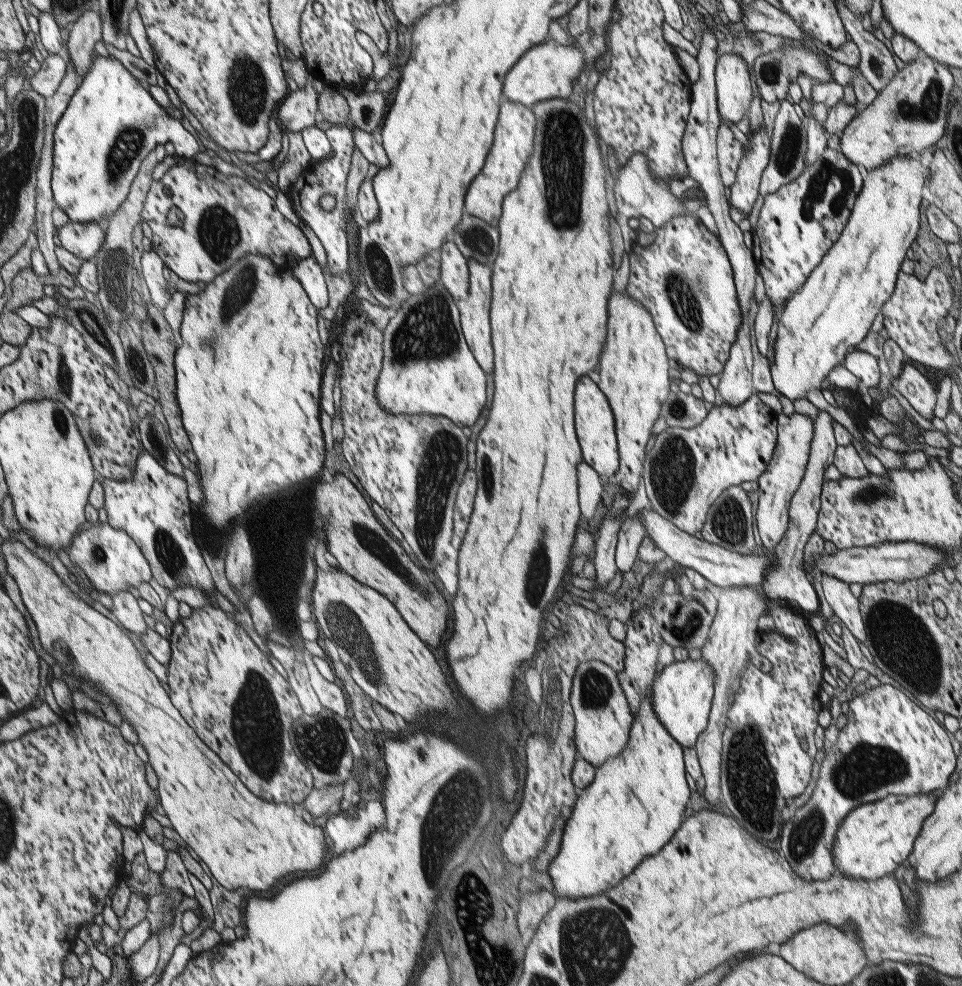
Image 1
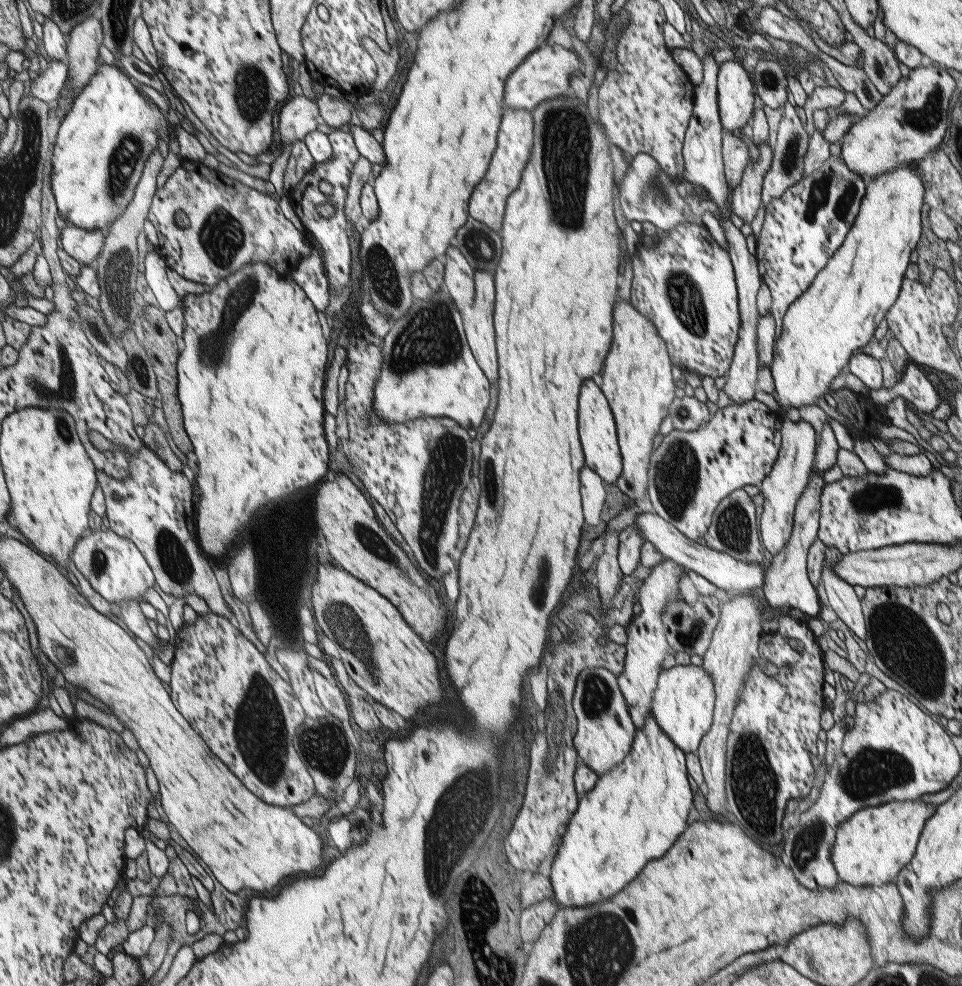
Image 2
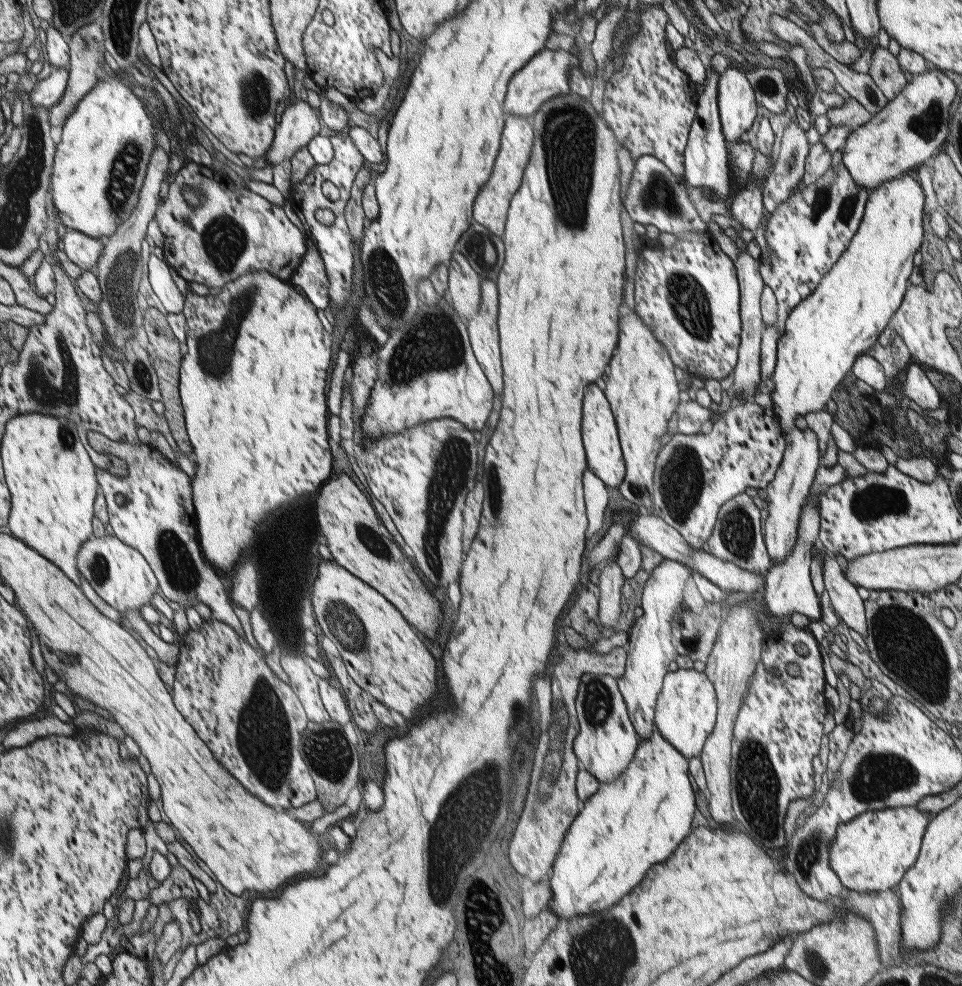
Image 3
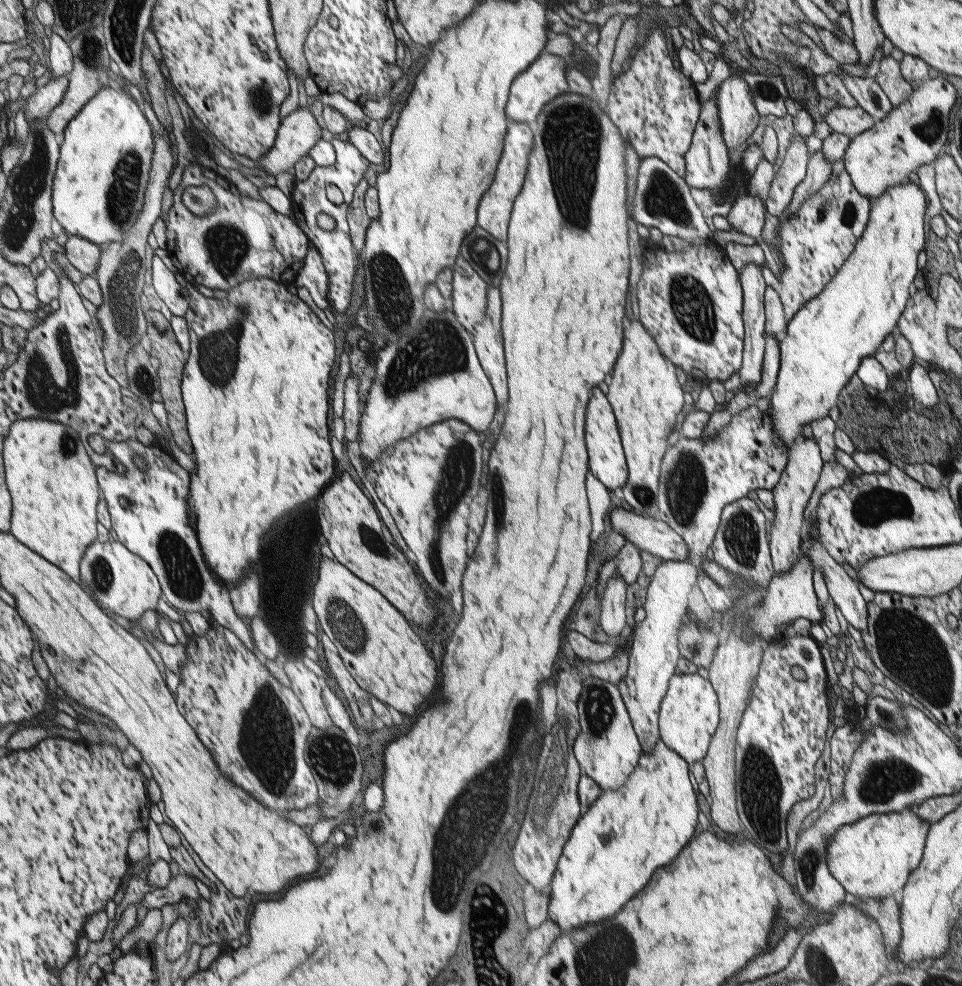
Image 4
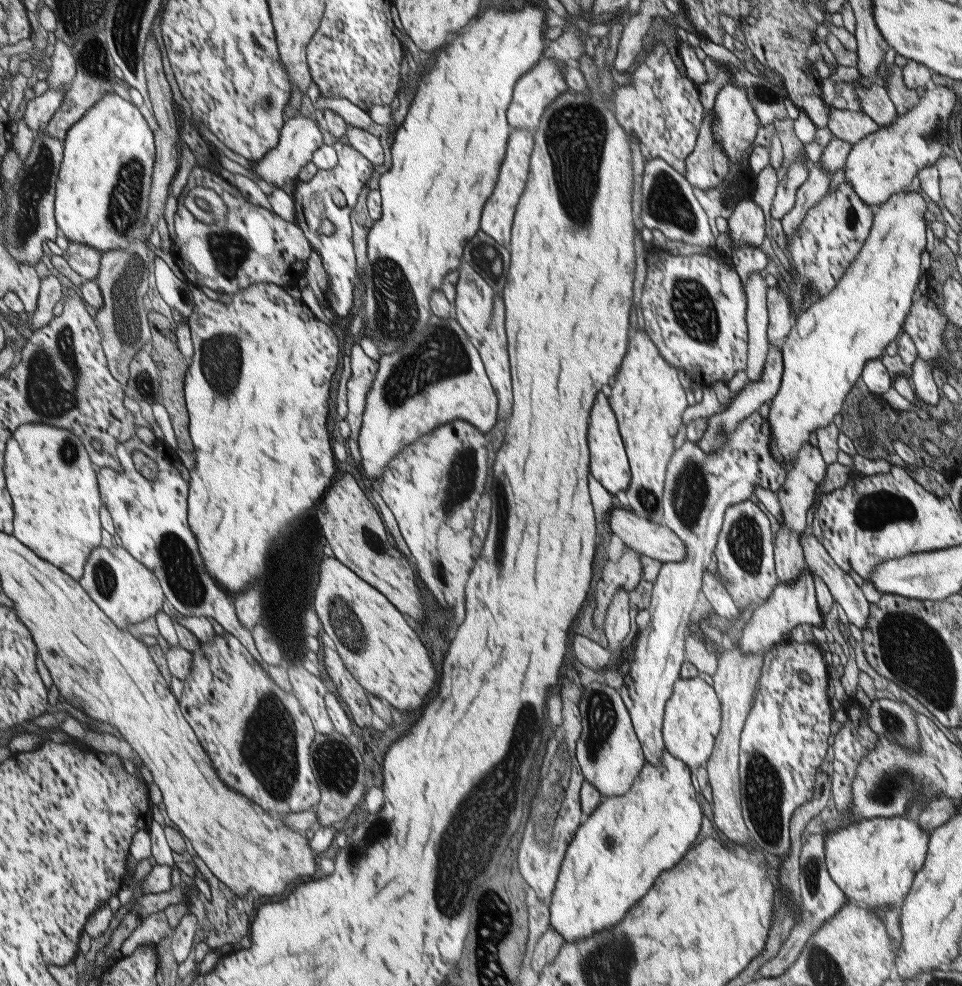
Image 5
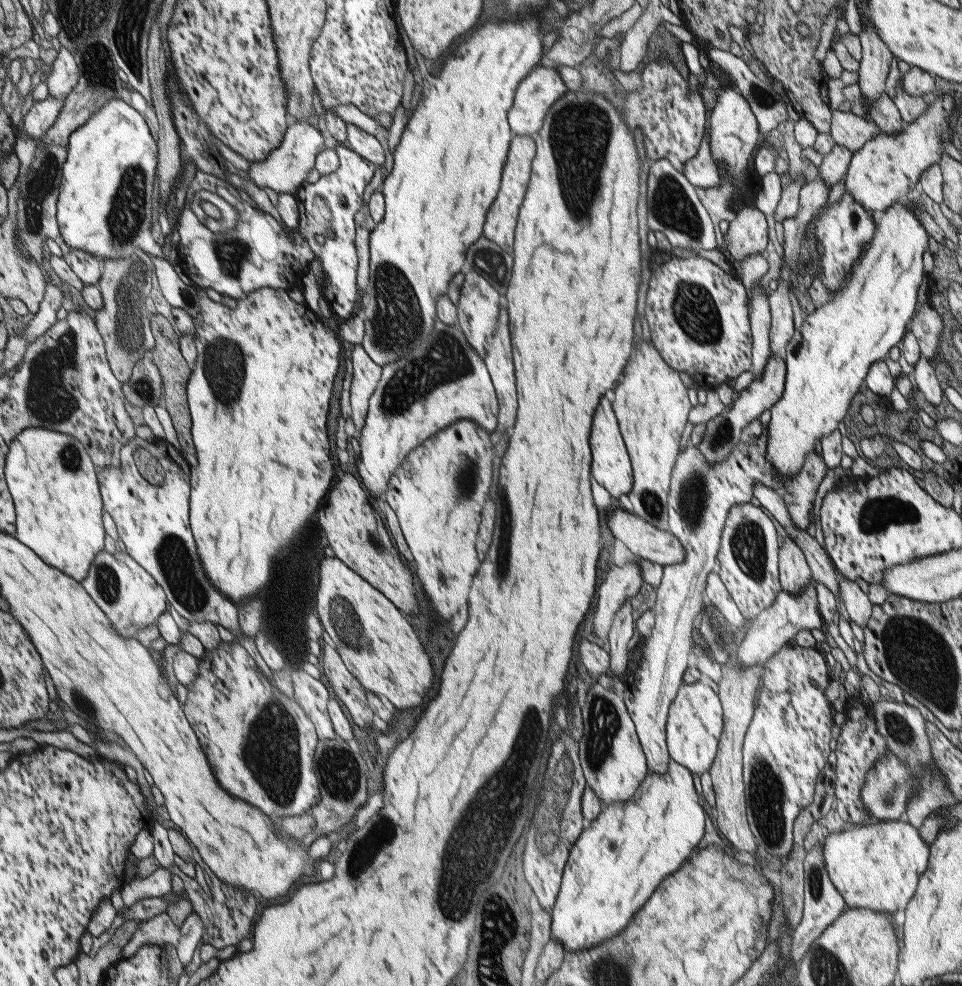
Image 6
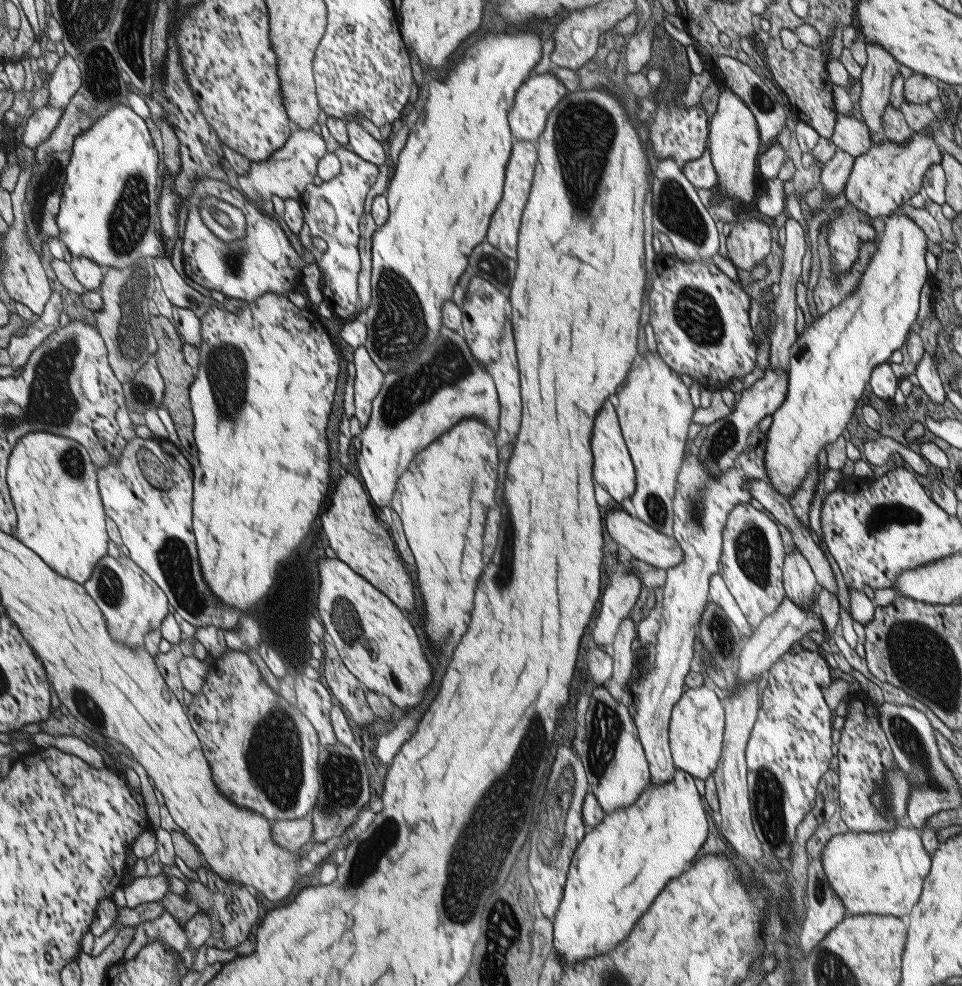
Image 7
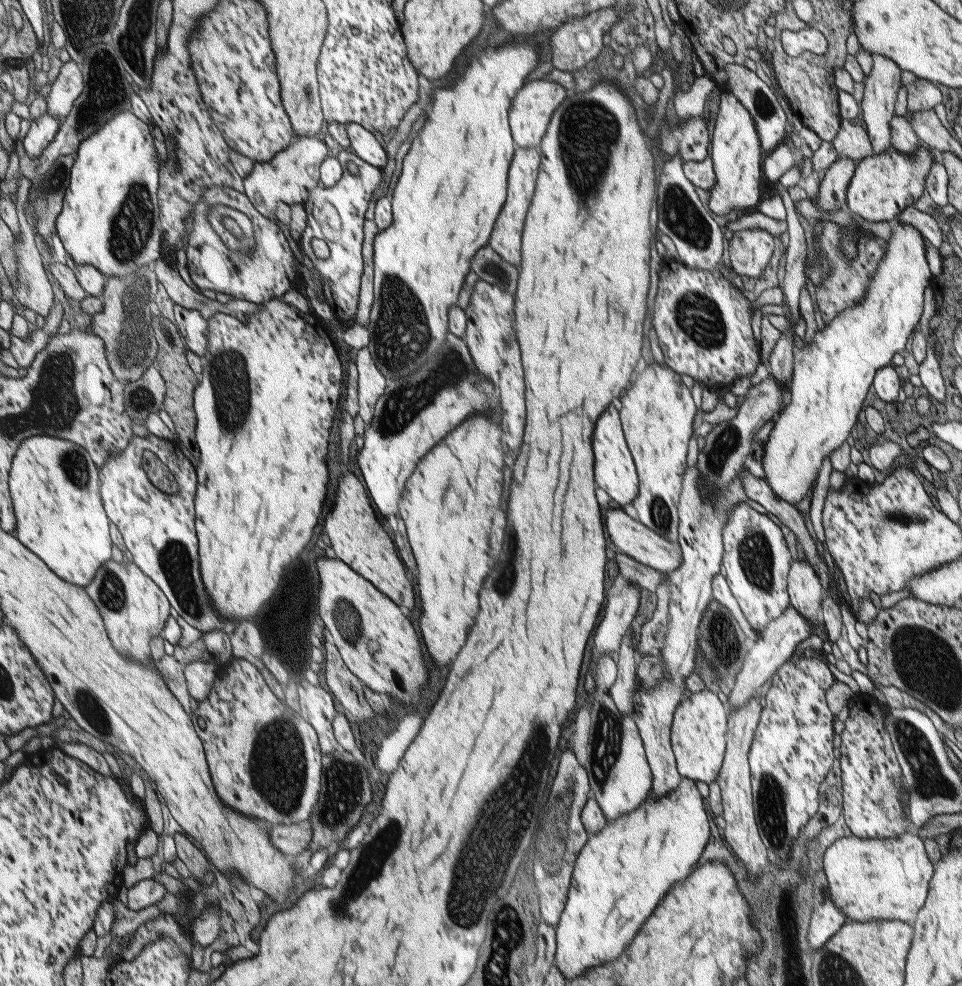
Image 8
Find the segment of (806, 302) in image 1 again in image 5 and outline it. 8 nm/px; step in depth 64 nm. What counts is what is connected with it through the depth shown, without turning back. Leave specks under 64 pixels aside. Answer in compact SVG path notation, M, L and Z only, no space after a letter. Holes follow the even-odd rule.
M900 191L873 209L874 232L870 232L870 240L866 240L860 254L846 268L842 279L838 280L838 286L813 301L806 311L798 313L796 324L782 345L784 373L776 396L769 403L767 420L771 427L771 456L779 462L787 462L790 467L801 446L810 440L810 432L832 424L834 414L840 413L842 400L846 399L846 394L860 378L866 362L880 358L886 344L900 332L900 326L912 305L912 294L920 278L920 267L923 267L921 254L928 247L926 200L918 192Z

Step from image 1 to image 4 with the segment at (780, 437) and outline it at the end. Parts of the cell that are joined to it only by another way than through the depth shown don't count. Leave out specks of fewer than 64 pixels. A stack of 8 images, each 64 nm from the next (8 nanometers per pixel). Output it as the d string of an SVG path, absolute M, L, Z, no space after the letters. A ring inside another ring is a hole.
M799 436L787 450L787 464L780 475L780 481L772 490L775 503L774 521L768 532L768 544L770 544L770 556L776 574L787 572L793 563L800 557L801 540L805 530L804 509L812 497L812 492L820 479L820 471L823 468L823 459L818 444L814 438Z

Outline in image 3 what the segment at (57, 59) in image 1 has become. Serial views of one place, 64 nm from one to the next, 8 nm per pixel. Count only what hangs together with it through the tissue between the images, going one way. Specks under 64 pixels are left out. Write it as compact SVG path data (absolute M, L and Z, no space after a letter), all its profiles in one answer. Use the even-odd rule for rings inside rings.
M53 67L51 75L37 83L30 94L34 105L52 109L57 106L67 94L71 80L71 69L68 67Z

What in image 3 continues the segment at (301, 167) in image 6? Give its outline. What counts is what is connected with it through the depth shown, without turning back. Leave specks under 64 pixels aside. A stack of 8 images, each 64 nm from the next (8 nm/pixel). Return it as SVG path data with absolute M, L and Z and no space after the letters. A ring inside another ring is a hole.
M305 97L290 104L278 128L278 138L266 156L269 164L274 166L283 160L294 160L302 147L309 147L312 139L322 132L320 116L321 109L314 108Z

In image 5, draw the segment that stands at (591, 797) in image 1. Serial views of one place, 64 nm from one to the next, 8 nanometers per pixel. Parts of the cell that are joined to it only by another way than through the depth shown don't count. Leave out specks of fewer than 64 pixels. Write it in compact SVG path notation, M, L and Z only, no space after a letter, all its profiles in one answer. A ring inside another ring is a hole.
M664 748L658 765L645 761L630 791L624 795L602 798L594 813L588 815L586 821L576 829L576 835L568 844L560 865L549 905L550 924L564 940L573 942L615 926L624 918L628 908L650 890L658 875L676 865L692 847L700 832L702 808L696 800L696 790L690 776L688 765Z

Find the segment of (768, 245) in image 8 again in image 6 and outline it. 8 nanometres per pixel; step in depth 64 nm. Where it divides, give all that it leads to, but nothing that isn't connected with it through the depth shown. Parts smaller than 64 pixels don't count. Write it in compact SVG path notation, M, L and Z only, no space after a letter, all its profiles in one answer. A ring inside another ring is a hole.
M754 205L742 206L730 222L724 240L733 260L741 262L749 254L760 254L770 242L764 214Z

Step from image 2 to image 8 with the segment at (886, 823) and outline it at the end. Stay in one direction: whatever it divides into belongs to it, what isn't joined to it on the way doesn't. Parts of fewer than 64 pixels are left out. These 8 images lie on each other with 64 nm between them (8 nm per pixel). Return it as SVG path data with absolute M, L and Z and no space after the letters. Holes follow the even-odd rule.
M904 832L894 838L862 838L854 834L836 839L824 852L823 868L834 905L853 922L900 920L912 924L928 895L928 883L934 864L928 858L924 843L916 834Z

